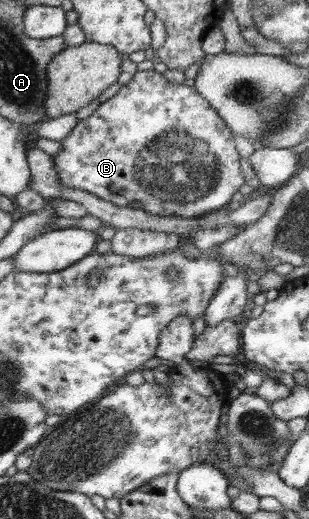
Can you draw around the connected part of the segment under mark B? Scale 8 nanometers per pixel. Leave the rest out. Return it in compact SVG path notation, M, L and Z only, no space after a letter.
M136 71L131 81L85 119L62 142L62 151L52 156L58 178L70 186L109 201L118 207L144 210L152 215L196 218L225 209L232 196L246 183L233 133L218 112L194 87L174 84L160 73Z

